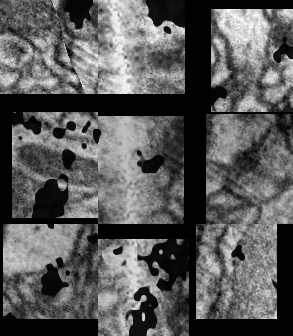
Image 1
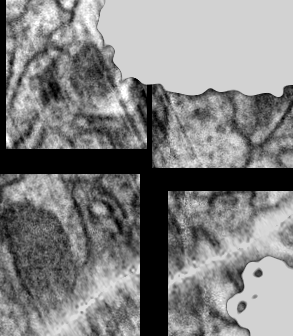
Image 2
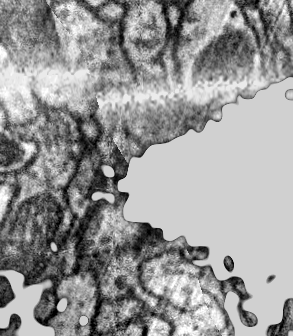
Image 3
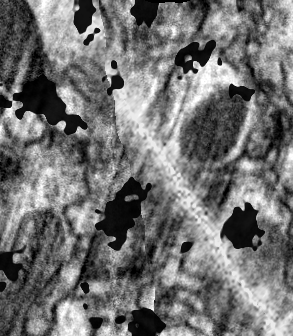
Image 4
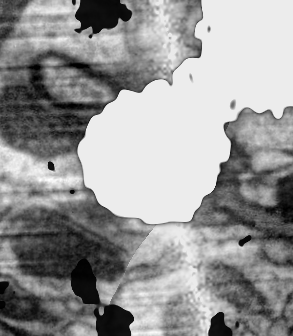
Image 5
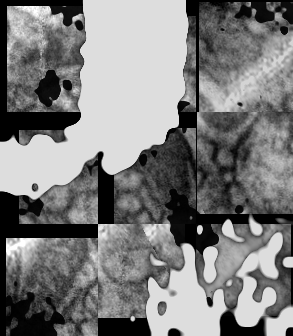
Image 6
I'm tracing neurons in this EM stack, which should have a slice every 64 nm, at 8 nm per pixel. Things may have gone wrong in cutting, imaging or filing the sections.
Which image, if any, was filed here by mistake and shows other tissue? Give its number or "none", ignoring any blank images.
5

